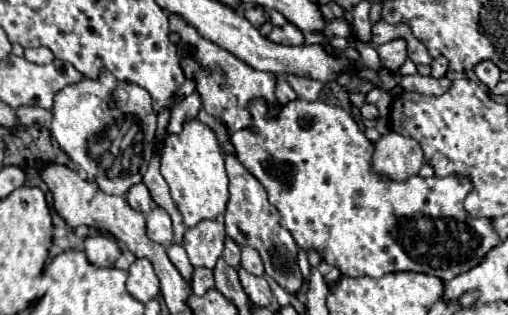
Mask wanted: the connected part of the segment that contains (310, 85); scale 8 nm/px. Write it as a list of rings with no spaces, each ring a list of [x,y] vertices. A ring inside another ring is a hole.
[[[288,74],[288,76],[286,76],[286,82],[288,82],[290,88],[298,94],[298,98],[318,100],[320,94],[322,94],[322,82],[316,82],[316,80],[312,80],[312,78]]]

